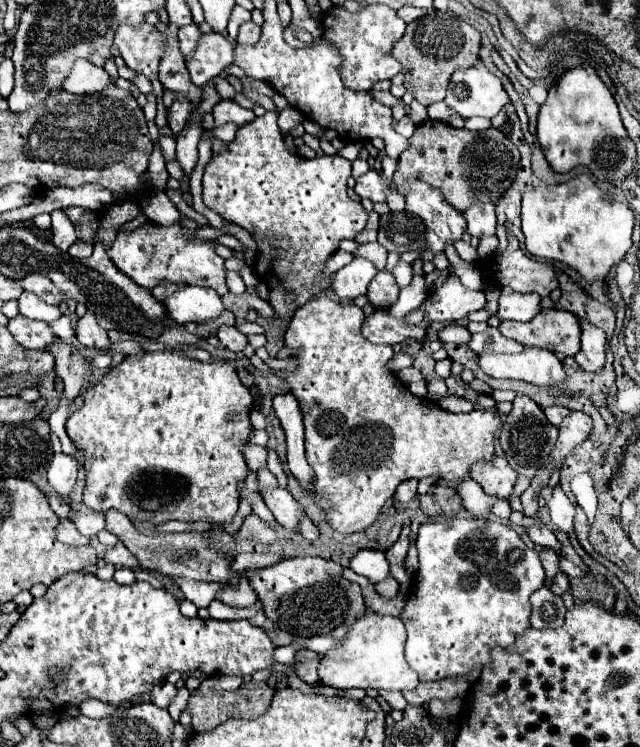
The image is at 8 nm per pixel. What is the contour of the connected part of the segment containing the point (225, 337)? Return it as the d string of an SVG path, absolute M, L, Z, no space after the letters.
M222 325L222 327L218 329L218 339L220 339L220 343L222 343L226 349L230 349L230 351L234 351L234 353L242 353L244 347L246 347L246 343L248 343L246 335L242 335L236 327L226 327L226 325Z

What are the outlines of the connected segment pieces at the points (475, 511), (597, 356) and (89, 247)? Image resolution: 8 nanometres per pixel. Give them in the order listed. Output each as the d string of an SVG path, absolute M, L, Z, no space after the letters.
M474 479L462 481L458 485L458 495L464 501L464 509L470 511L474 517L488 517L492 505L498 501L498 497L486 495L484 489Z
M582 321L582 347L580 351L574 355L576 363L584 369L584 371L600 371L606 363L604 357L604 345L606 345L606 335L602 329L594 327L588 321Z
M75 243L73 244L68 253L72 257L76 257L76 259L85 259L90 257L93 251L93 245L89 243Z

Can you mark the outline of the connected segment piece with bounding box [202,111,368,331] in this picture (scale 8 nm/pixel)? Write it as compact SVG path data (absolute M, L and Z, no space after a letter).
M266 111L262 117L256 117L252 123L240 127L236 131L234 141L228 143L226 151L212 155L202 177L202 199L206 207L210 207L226 221L236 223L250 233L264 235L262 245L258 245L256 273L260 281L264 281L264 277L274 277L268 279L268 301L274 307L276 317L284 319L284 331L292 313L302 303L310 301L312 297L316 297L316 293L322 293L330 287L330 279L322 279L322 269L328 257L338 249L338 243L342 239L354 239L366 227L368 213L346 193L346 181L350 177L352 163L340 155L320 155L314 159L302 159L286 147L276 119L278 113Z

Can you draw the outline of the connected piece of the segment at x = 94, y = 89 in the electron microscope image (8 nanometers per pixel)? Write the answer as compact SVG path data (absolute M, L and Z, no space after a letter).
M78 59L68 79L64 81L64 89L74 95L90 95L90 93L100 93L110 81L112 81L110 75L102 67L96 67L90 61Z

